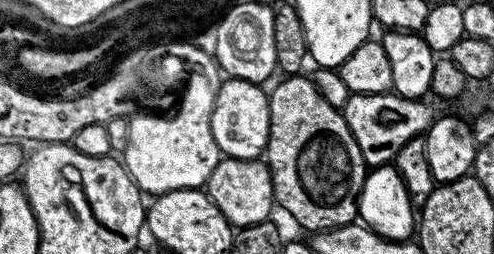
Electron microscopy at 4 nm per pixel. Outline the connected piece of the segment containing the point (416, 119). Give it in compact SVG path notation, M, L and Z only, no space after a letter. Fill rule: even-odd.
M395 92L387 94L352 94L345 103L342 113L350 132L356 138L358 148L364 157L364 165L368 168L375 168L391 163L396 153L402 149L412 138L419 138L428 129L434 117L434 111L427 106L427 101L414 98L402 98Z

